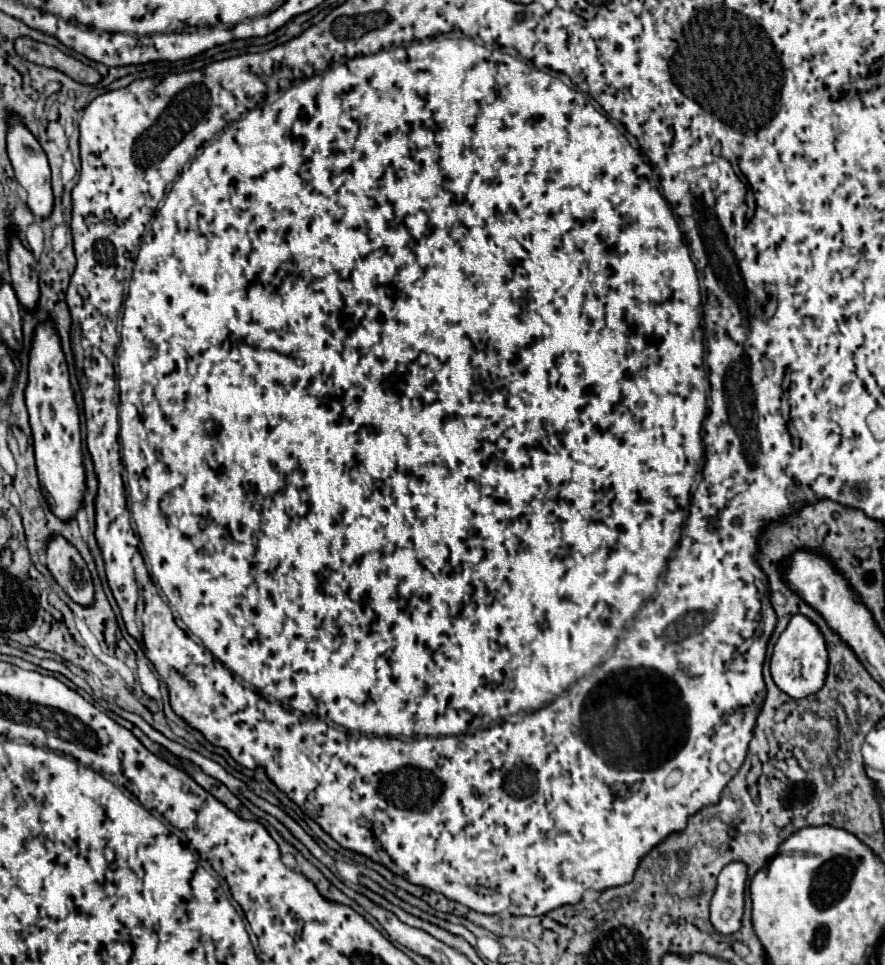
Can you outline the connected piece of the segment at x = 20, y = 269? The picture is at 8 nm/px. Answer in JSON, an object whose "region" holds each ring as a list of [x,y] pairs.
{"region":[[[11,234],[11,252],[9,252],[9,270],[11,270],[11,288],[17,294],[19,304],[25,310],[35,310],[39,302],[39,276],[37,260],[29,250],[23,248],[19,238]]]}

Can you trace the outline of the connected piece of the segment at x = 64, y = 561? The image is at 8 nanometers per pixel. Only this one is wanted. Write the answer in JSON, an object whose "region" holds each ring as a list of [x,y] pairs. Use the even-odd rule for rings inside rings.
{"region":[[[51,540],[47,548],[47,568],[73,602],[81,606],[93,606],[95,590],[89,568],[81,554],[67,540]]]}

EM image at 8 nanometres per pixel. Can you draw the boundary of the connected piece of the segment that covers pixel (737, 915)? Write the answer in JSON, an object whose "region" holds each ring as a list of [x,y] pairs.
{"region":[[[731,862],[721,870],[717,890],[711,900],[711,924],[719,934],[735,934],[741,928],[745,882],[745,864]]]}

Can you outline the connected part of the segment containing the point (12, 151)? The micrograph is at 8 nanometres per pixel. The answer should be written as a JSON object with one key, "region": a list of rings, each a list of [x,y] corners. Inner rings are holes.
{"region":[[[11,116],[11,120],[9,120],[7,152],[9,152],[11,164],[15,168],[17,182],[27,190],[27,204],[29,204],[31,212],[39,218],[49,218],[53,212],[53,190],[51,190],[51,170],[47,164],[47,156],[45,156],[43,148],[39,146],[39,142],[35,140],[35,136],[31,136],[31,132],[27,132],[27,128],[23,128],[23,124],[19,124],[17,116]]]}

